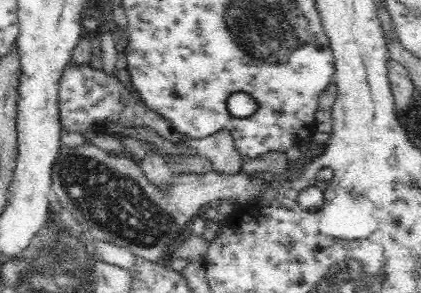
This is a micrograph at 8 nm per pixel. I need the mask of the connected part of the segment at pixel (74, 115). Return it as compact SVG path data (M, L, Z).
M89 64L66 65L62 78L59 80L58 104L60 124L63 130L85 134L86 132L104 132L104 124L118 122L131 127L150 127L163 139L175 145L188 144L188 136L182 135L172 129L171 122L160 116L155 110L149 109L142 101L132 97L132 93L117 79L103 69L96 69Z

